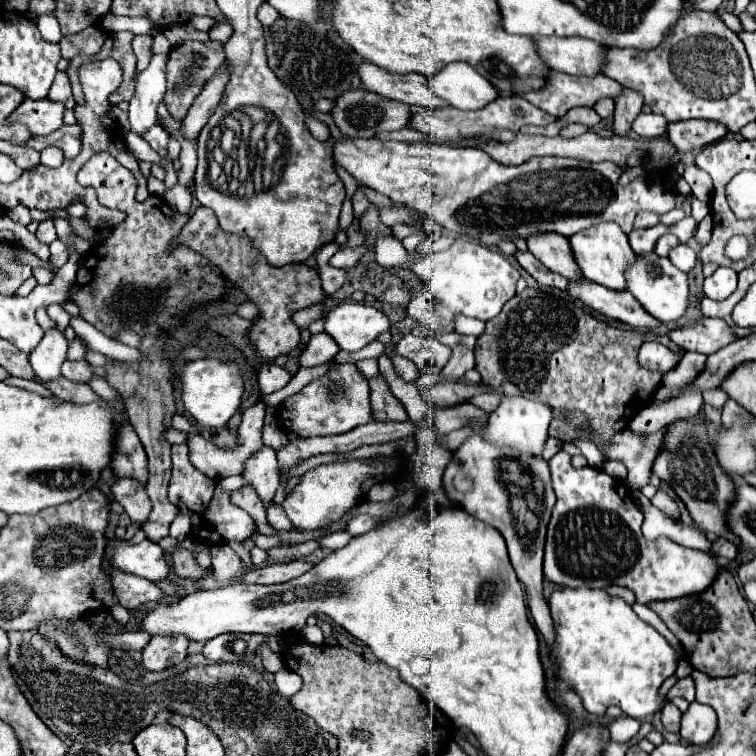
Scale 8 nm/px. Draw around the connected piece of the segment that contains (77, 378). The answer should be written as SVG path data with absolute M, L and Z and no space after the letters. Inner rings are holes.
M65 360L63 368L61 368L61 374L67 380L73 380L73 382L89 382L93 378L91 366L85 360L81 360L81 362L69 362L69 360Z

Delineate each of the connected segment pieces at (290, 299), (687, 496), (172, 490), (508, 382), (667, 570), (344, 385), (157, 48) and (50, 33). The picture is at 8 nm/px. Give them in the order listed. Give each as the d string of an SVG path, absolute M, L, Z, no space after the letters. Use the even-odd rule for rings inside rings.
M199 206L191 214L185 228L181 228L179 236L173 240L173 246L185 246L211 260L215 266L223 270L227 280L231 280L231 284L237 290L247 294L251 302L259 306L261 316L257 322L253 322L253 328L249 330L249 340L253 342L261 358L275 358L281 354L289 354L293 348L297 348L299 328L291 320L293 312L321 302L325 298L319 274L313 268L309 268L307 264L287 264L281 268L271 266L265 260L265 256L257 248L253 248L251 240L223 232L211 208Z
M697 416L689 420L677 420L671 424L665 438L665 446L655 460L653 472L661 480L667 480L673 486L677 496L685 502L687 510L691 512L695 526L699 530L723 536L739 548L739 540L735 540L735 536L727 532L727 518L725 518L727 504L731 504L731 496L735 496L735 486L731 478L717 464L715 450L713 450L713 444L709 442L705 424Z
M185 444L171 448L171 460L173 460L173 474L169 482L169 500L179 508L181 514L187 514L193 520L189 536L211 544L221 544L231 540L241 542L257 530L255 520L245 510L241 510L231 502L231 492L219 490L215 478L209 478L191 464L189 448Z
M527 288L521 294L513 296L503 306L499 316L485 322L485 332L477 338L475 344L475 370L481 374L481 380L487 386L499 388L507 396L523 396L555 408L581 410L589 416L591 428L595 432L599 432L603 438L611 438L615 432L627 428L631 412L639 410L641 400L651 400L653 390L663 378L661 372L647 370L637 362L637 352L647 340L661 342L673 352L681 350L669 340L669 336L613 328L607 322L593 318L589 312L575 306L567 298Z
M563 450L549 460L549 470L557 502L553 506L551 522L547 526L545 564L543 564L547 580L569 588L579 588L579 586L607 588L611 584L625 586L635 592L639 604L649 604L655 600L675 600L689 594L699 594L715 582L715 576L719 574L721 566L717 564L713 554L679 546L669 538L657 538L653 542L643 538L641 534L643 512L639 510L633 494L629 492L623 480L615 480L607 472L591 466L573 468L571 456Z
M331 364L331 370L307 384L301 392L289 396L277 412L281 428L297 436L331 436L349 432L361 424L371 422L369 382L355 364Z
M159 32L153 37L153 44L151 48L153 54L167 54L171 47L171 43L165 37L163 32Z
M41 14L37 18L37 28L45 36L45 40L49 40L49 42L59 42L61 40L61 30L59 30L59 24L57 24L55 16Z

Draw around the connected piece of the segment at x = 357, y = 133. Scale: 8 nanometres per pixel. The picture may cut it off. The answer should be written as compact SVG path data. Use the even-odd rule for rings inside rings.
M349 90L345 92L335 108L331 110L331 116L335 120L335 124L339 126L341 134L349 136L349 138L371 138L377 132L387 132L387 130L399 130L409 126L409 118L411 118L411 108L403 102L395 102L389 100L385 96L379 96L375 92L367 92L367 90Z

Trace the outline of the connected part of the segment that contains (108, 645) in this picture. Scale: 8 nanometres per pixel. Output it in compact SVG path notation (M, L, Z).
M79 618L73 624L63 622L63 620L53 620L51 624L39 624L37 632L41 632L41 636L45 640L49 640L51 644L55 644L59 648L59 652L63 652L65 656L69 656L71 660L81 662L81 664L95 664L99 668L107 668L109 650L113 650L113 648L143 650L149 644L149 640L151 640L151 636L147 636L145 632L139 632L139 630L125 630L121 634L107 634L107 630L93 628L85 618Z

